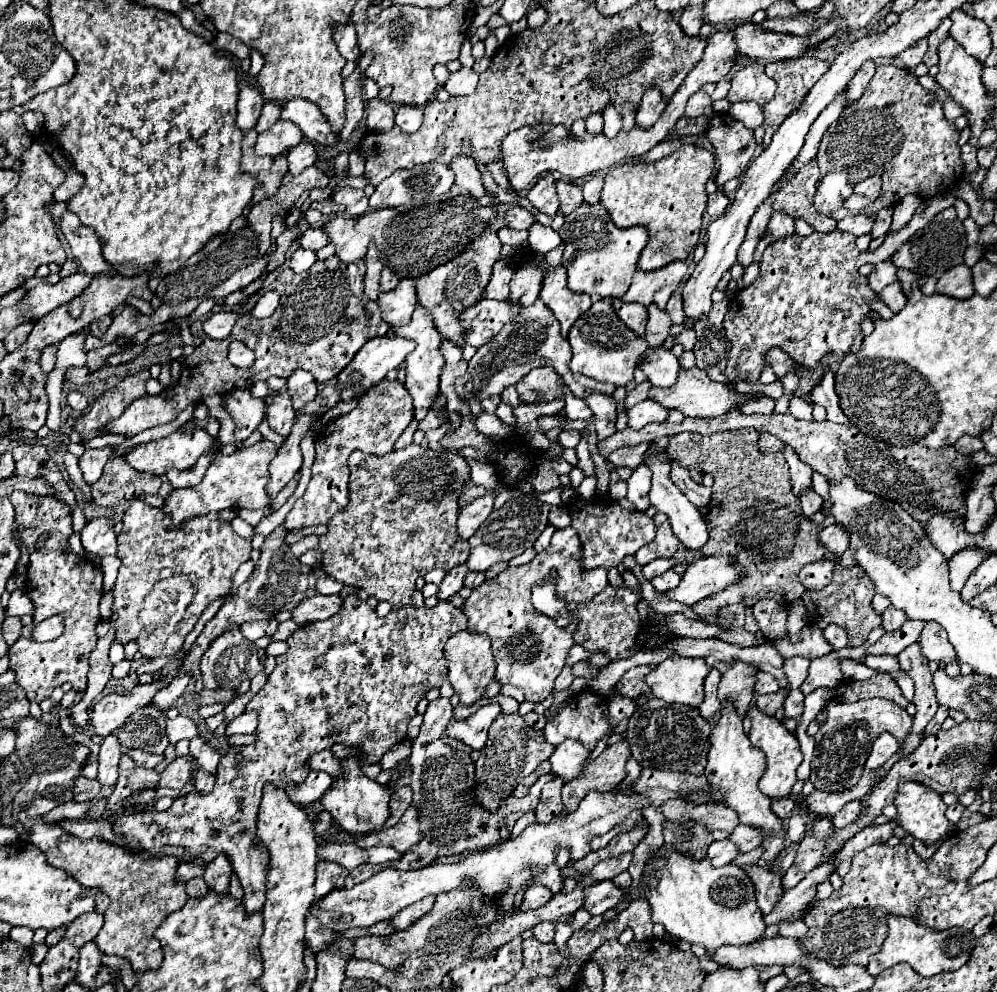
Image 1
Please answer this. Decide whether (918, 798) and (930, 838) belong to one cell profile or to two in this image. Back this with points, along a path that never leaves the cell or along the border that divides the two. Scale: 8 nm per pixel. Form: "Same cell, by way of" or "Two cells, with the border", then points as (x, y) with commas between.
Same cell, by way of (921, 815)

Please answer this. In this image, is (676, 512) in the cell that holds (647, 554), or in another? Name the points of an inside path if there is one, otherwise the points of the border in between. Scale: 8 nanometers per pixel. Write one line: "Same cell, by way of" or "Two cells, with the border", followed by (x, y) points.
Two cells, with the border (668, 519), (670, 520), (671, 528), (673, 529), (675, 536), (680, 540), (681, 545)

